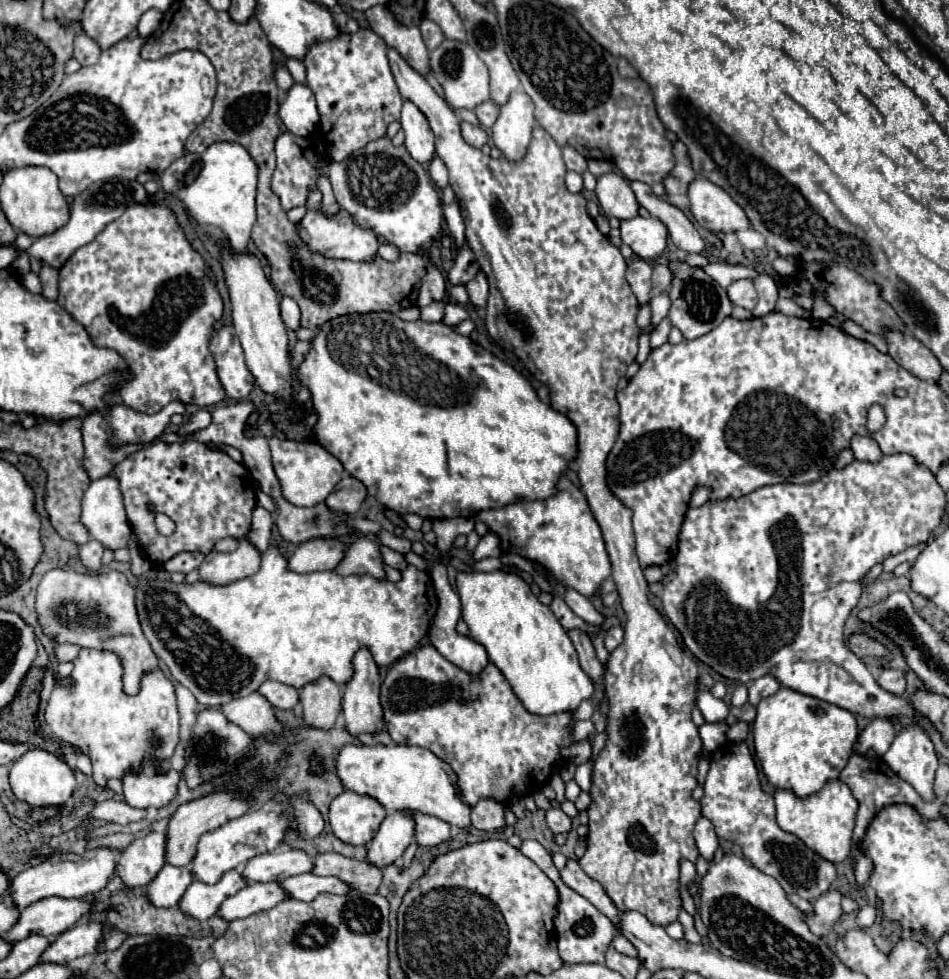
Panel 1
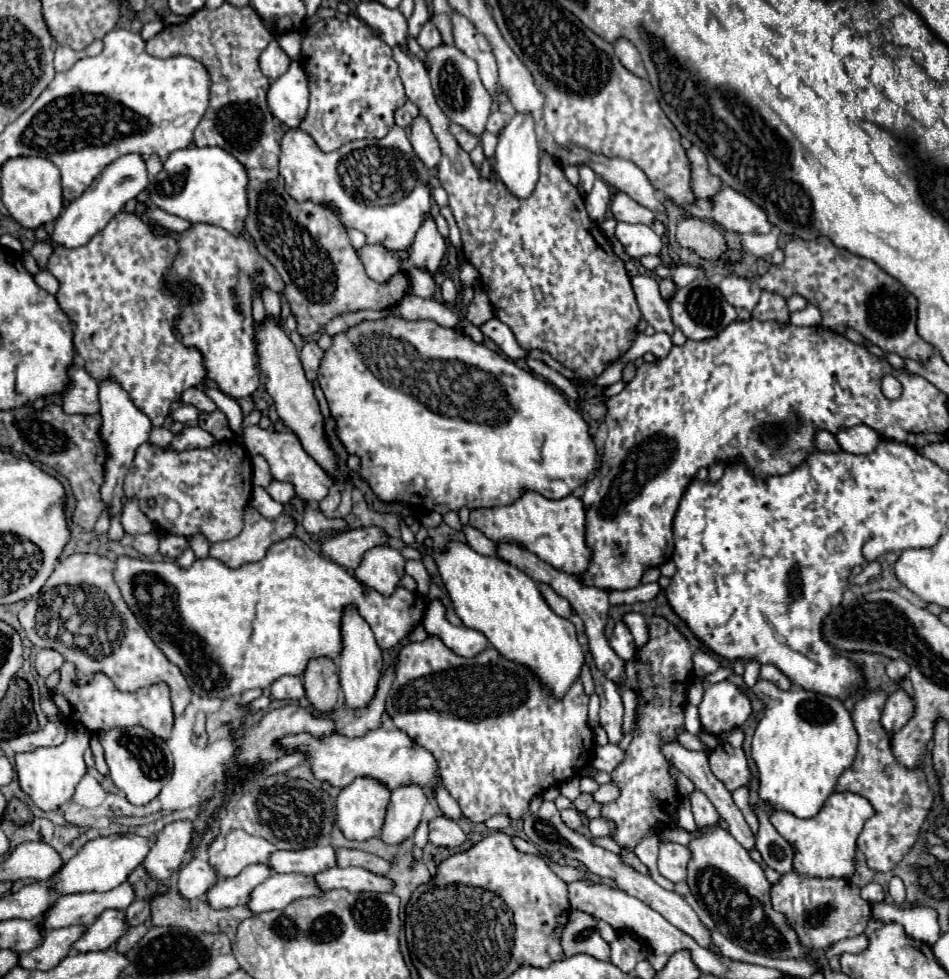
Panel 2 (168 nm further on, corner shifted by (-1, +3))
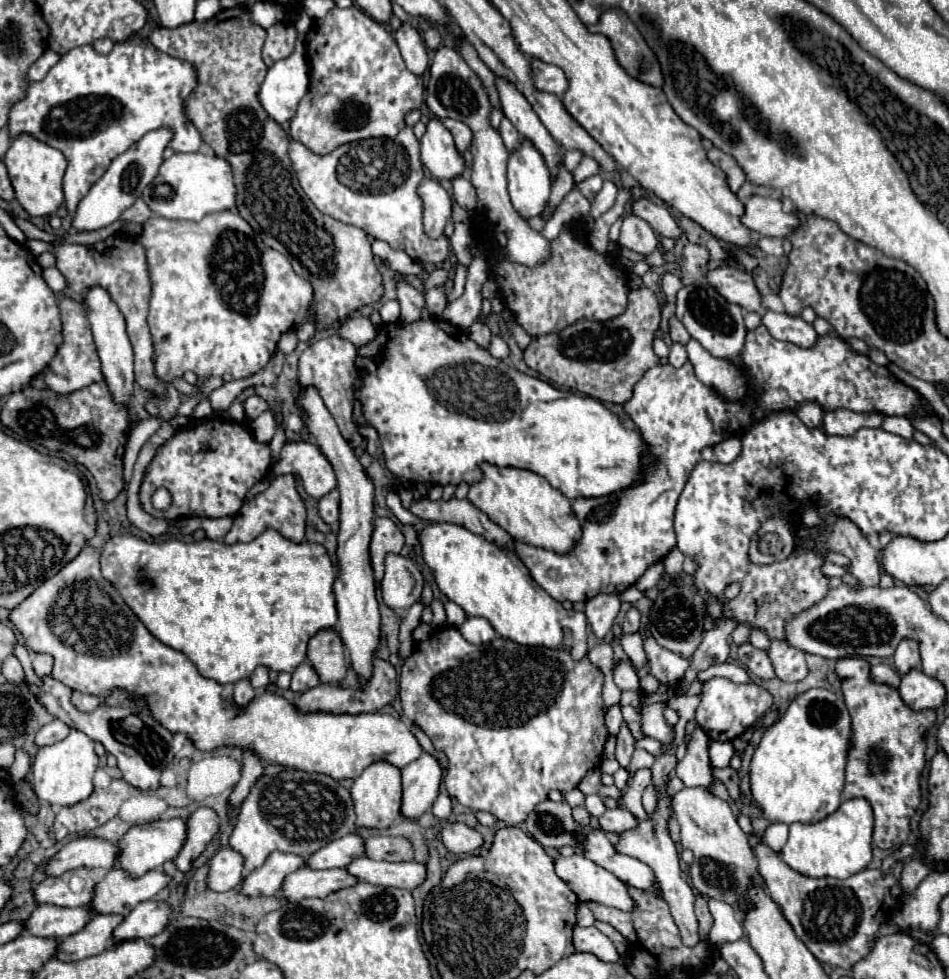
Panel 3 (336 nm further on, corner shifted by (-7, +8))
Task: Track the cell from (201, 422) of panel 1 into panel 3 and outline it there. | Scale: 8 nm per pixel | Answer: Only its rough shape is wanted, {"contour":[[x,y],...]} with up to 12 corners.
{"contour":[[256,394],[244,401],[248,419],[254,420],[271,406]]}

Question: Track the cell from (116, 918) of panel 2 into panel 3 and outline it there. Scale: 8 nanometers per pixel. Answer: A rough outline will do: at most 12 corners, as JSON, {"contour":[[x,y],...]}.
{"contour":[[162,900],[142,902],[114,930],[116,942],[148,940],[172,918]]}

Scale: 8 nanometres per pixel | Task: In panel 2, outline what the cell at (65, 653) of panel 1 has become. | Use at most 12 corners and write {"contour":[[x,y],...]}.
{"contour":[[42,649],[36,671],[42,677],[58,671],[64,657],[54,649]]}

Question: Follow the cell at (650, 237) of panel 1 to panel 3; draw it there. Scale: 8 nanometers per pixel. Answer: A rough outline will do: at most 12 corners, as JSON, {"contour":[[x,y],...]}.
{"contour":[[636,214],[622,218],[618,244],[648,256],[658,236]]}

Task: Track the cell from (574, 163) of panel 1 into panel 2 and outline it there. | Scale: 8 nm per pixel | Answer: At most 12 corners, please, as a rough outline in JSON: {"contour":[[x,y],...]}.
{"contour":[[576,165],[580,171],[580,193],[588,195],[596,173],[588,165]]}

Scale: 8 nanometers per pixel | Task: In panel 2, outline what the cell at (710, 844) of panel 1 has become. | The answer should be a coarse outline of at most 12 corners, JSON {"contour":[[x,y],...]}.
{"contour":[[702,791],[690,795],[698,831],[718,825],[720,815]]}

